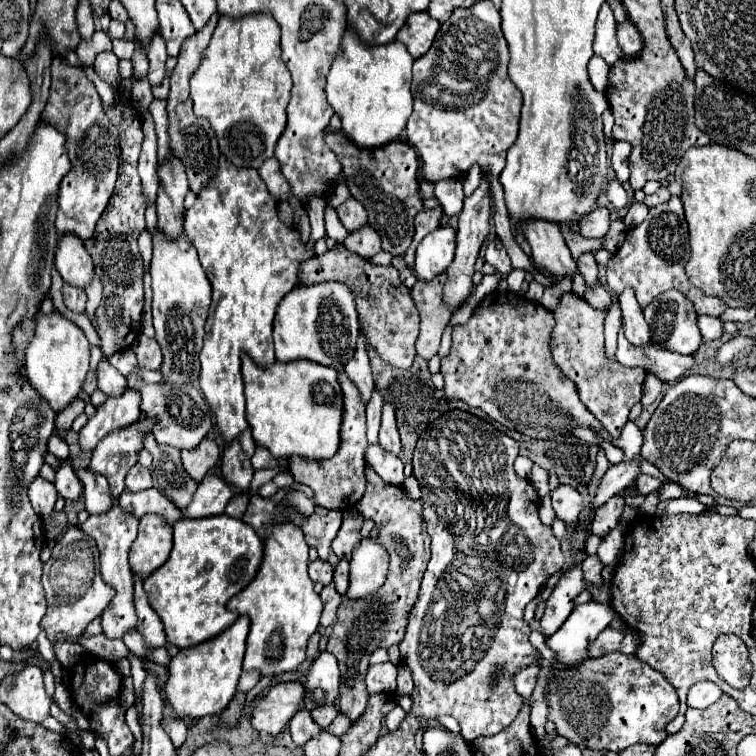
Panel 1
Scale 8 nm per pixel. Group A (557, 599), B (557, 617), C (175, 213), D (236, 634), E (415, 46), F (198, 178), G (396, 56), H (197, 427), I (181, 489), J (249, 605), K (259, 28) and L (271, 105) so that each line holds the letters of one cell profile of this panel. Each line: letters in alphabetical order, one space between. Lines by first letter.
A B
C
D
E
F
G
H
I
J
K L

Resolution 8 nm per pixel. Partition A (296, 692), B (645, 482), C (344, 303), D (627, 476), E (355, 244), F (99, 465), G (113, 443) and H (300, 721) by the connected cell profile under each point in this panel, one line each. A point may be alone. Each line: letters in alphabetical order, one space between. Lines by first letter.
A
B
C
D
E
F G
H

